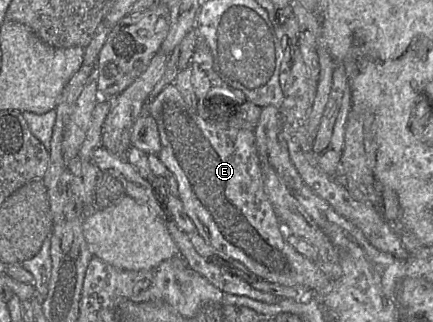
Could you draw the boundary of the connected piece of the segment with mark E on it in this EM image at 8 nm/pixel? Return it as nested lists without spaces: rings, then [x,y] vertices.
[[[174,83],[167,85],[147,105],[146,111],[155,119],[160,135],[161,149],[157,156],[175,176],[183,208],[195,224],[196,231],[209,245],[242,262],[248,270],[269,282],[308,288],[318,293],[335,281],[323,272],[317,262],[303,256],[286,241],[287,231],[265,191],[254,131],[204,119],[185,103]]]

